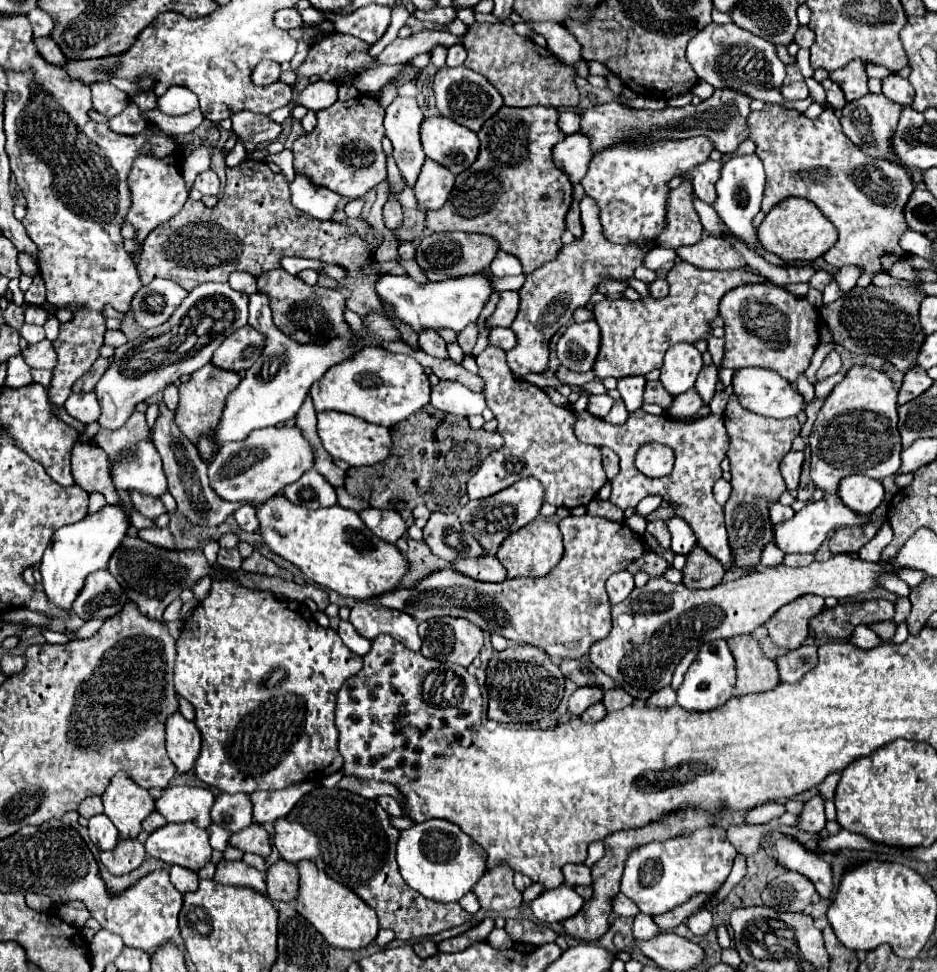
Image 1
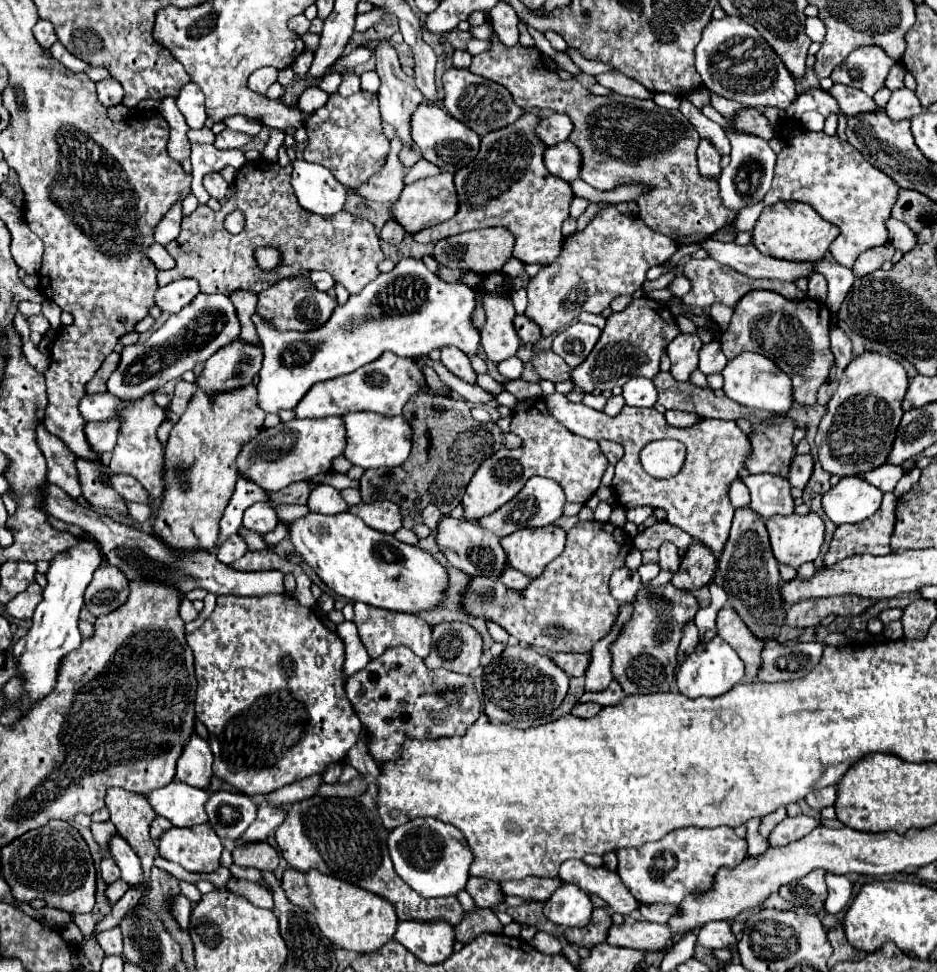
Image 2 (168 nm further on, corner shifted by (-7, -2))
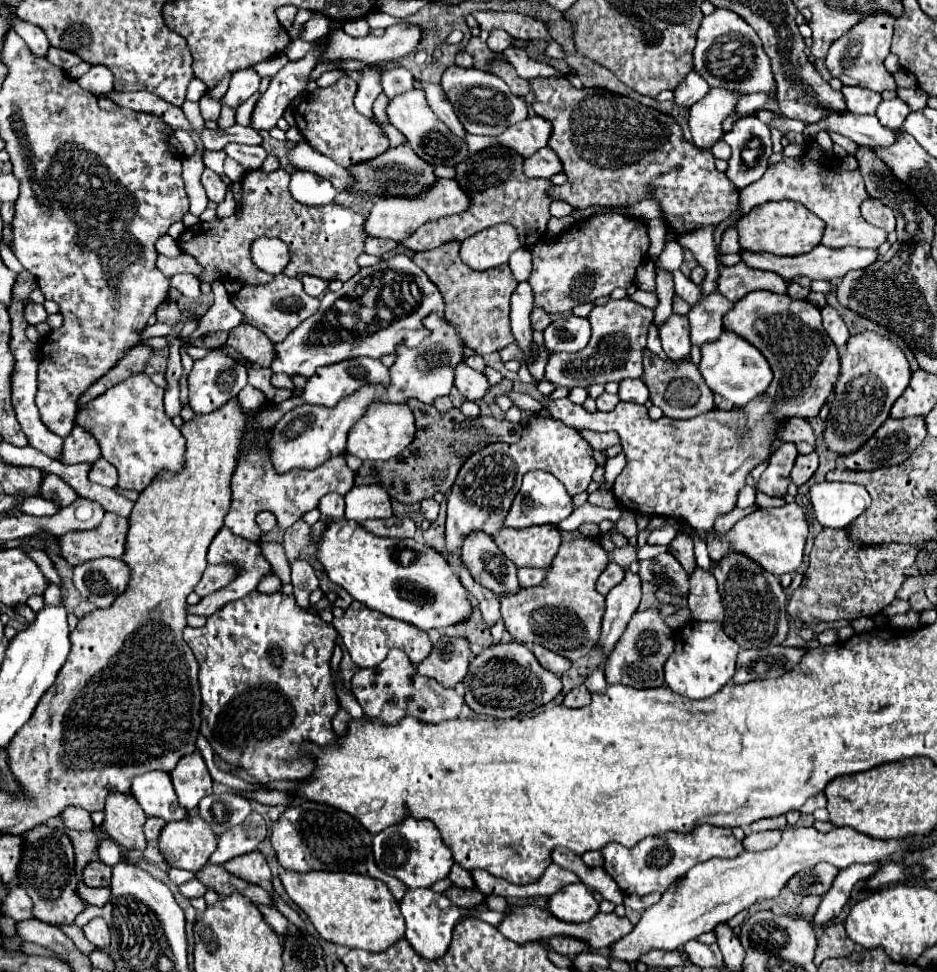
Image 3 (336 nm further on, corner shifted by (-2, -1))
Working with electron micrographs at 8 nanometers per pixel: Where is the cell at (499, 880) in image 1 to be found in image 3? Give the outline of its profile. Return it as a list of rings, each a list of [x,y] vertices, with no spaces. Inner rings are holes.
[[[458,864],[452,866],[452,872],[450,872],[448,878],[450,878],[450,880],[454,882],[454,886],[458,886],[458,888],[464,888],[464,890],[474,890],[474,888],[476,888],[472,874],[470,874],[468,870],[464,870],[462,866],[458,866]]]

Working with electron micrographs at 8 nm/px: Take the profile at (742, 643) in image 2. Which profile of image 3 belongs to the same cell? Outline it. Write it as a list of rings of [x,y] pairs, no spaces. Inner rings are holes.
[[[696,568],[696,572],[690,576],[688,608],[692,612],[692,620],[696,622],[724,624],[724,608],[718,594],[716,578],[712,574]]]

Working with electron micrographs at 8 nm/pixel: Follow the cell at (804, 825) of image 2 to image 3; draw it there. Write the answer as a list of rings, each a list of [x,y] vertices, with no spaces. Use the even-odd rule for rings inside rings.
[[[788,826],[780,828],[780,830],[766,830],[766,832],[750,832],[742,842],[746,850],[768,850],[772,846],[776,846],[784,834],[784,830],[788,830]]]

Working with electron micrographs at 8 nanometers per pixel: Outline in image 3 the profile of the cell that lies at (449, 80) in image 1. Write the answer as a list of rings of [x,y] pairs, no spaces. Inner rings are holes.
[[[450,66],[446,68],[442,76],[442,88],[454,106],[454,114],[462,122],[464,130],[468,134],[478,134],[478,136],[500,136],[506,128],[512,124],[522,122],[528,116],[526,104],[522,98],[514,96],[510,88],[494,74],[476,70],[476,68],[460,68],[460,66]]]

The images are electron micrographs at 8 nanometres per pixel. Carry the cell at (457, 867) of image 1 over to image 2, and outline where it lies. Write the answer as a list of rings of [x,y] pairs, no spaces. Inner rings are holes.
[[[419,817],[395,827],[387,837],[387,849],[395,873],[421,897],[449,897],[465,889],[471,867],[471,851],[463,835],[439,819]]]

